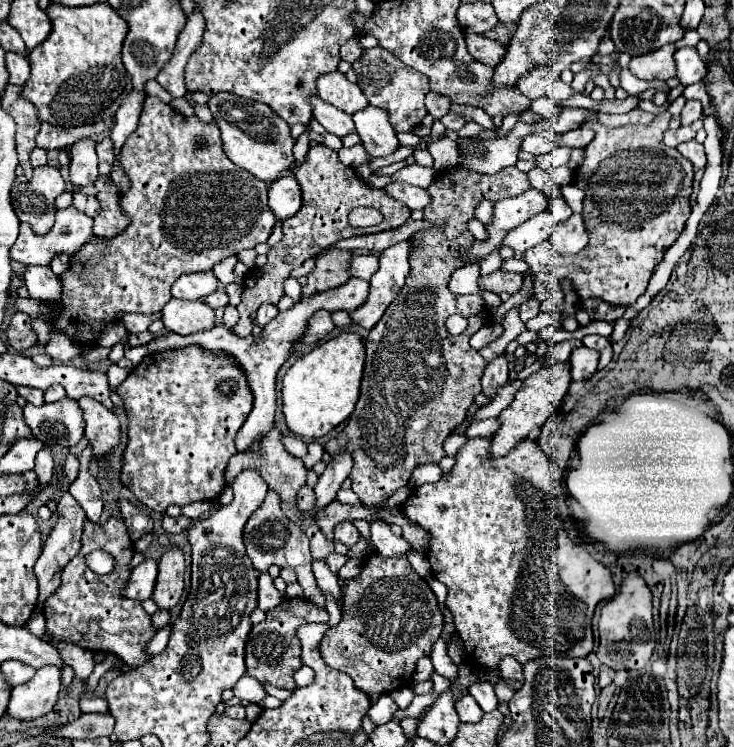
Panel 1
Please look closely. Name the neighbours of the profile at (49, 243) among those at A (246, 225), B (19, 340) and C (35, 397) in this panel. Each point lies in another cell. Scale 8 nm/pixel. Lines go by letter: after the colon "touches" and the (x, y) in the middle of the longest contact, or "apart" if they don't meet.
A: touches (82, 245)
B: apart
C: apart

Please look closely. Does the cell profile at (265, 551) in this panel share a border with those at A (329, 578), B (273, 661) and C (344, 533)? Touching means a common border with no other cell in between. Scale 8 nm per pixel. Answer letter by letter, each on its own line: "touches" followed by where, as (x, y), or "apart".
A: touches (314, 576)
B: touches (313, 603)
C: apart

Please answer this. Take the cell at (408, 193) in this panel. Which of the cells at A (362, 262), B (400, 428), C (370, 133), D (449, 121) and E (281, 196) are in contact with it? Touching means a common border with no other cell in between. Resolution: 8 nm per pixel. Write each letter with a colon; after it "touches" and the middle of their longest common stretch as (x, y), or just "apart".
A: apart
B: touches (429, 199)
C: apart
D: apart
E: apart

